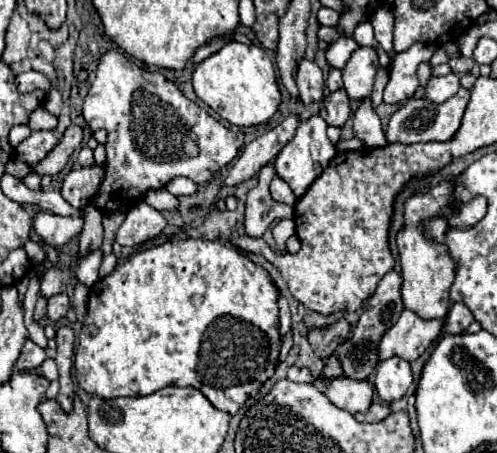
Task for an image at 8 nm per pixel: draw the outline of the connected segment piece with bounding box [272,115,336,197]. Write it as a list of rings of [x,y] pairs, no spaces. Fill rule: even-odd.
[[[314,115],[310,119],[306,119],[294,139],[276,155],[276,159],[272,161],[276,173],[290,185],[290,189],[296,193],[296,197],[302,197],[308,189],[308,185],[312,185],[312,181],[328,167],[330,159],[336,155],[336,147],[334,143],[330,143],[328,135],[326,135],[326,121],[320,115]]]

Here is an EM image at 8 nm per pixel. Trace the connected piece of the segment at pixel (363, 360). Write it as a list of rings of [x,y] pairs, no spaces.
[[[396,271],[386,273],[386,275],[380,279],[380,283],[378,283],[374,295],[368,299],[370,305],[368,305],[368,307],[364,309],[364,313],[360,315],[358,325],[352,329],[352,337],[346,339],[346,341],[338,347],[336,355],[338,355],[338,359],[342,361],[342,367],[344,367],[344,375],[346,375],[346,377],[368,379],[370,373],[374,371],[374,367],[376,367],[376,363],[378,363],[378,357],[376,357],[376,343],[378,343],[378,339],[382,337],[382,333],[384,333],[386,329],[390,329],[390,327],[398,321],[398,317],[400,317],[400,313],[402,313],[402,309],[404,309],[402,297],[400,297],[400,287],[402,287],[402,277],[400,277]]]

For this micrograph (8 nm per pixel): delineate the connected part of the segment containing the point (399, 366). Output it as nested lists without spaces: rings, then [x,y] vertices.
[[[390,357],[382,361],[376,369],[376,393],[380,399],[392,403],[406,395],[408,387],[412,385],[412,371],[410,365],[400,357]]]

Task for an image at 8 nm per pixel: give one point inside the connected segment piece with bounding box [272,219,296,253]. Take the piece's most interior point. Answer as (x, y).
(285, 228)

